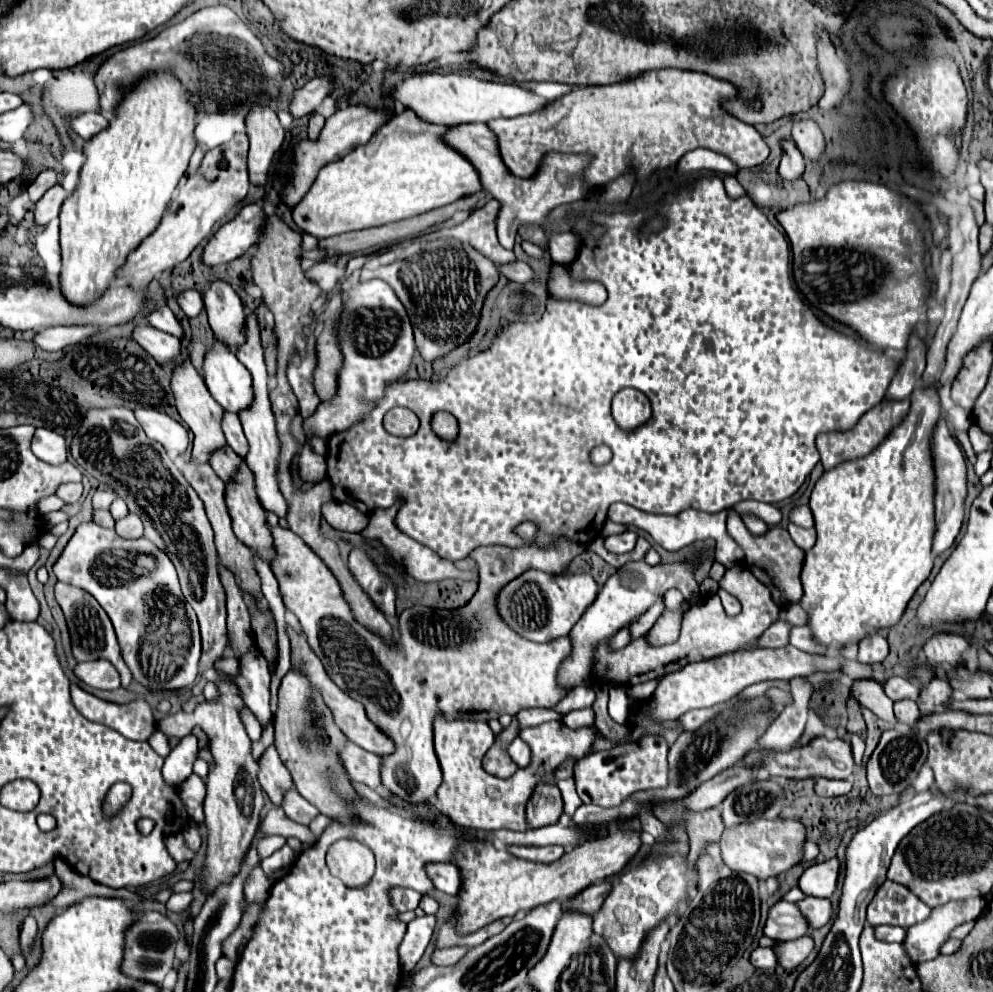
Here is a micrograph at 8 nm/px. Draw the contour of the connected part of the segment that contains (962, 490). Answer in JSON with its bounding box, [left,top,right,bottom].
[931,418,967,554]

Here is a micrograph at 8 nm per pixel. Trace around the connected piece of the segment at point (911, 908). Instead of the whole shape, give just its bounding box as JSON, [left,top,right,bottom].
[867,880,931,928]

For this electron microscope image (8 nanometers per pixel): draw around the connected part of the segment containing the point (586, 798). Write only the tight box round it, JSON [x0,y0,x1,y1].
[575,736,669,806]

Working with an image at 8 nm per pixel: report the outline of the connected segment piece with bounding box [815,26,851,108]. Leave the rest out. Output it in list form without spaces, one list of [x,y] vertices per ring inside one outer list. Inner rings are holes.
[[[823,26],[817,28],[817,66],[819,72],[823,74],[823,82],[825,82],[825,94],[819,100],[821,108],[835,108],[837,104],[841,104],[843,96],[849,92],[851,82],[849,82],[849,72],[845,62],[837,56],[829,34]]]

